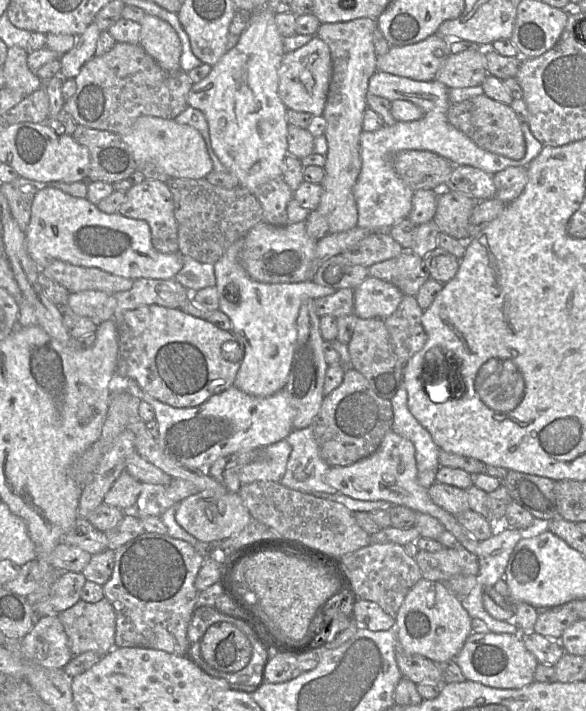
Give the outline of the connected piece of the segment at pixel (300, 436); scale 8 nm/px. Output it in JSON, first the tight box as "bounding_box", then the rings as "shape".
{"bounding_box":[279,424,338,495],"shape":[[[312,424],[293,430],[286,441],[291,445],[292,451],[285,474],[279,483],[310,495],[312,492],[337,493],[338,491],[325,481],[330,466],[320,454]]]}

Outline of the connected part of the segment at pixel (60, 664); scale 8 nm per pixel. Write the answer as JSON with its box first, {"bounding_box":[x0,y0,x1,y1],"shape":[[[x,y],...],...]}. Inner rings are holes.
{"bounding_box":[20,616,73,669],"shape":[[[58,616],[37,617],[20,644],[25,660],[46,668],[63,669],[73,657]]]}

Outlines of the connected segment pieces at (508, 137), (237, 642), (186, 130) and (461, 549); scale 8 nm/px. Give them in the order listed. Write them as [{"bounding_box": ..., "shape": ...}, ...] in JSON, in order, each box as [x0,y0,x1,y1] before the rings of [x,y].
[{"bounding_box":[447,94,526,160],"shape":[[[481,94],[461,102],[452,103],[448,109],[447,118],[455,128],[462,131],[484,150],[513,160],[520,160],[525,156],[526,143],[521,123],[508,104]]]},{"bounding_box":[200,621,252,673],"shape":[[[224,621],[208,627],[200,640],[200,651],[209,665],[226,673],[242,670],[252,657],[252,645],[247,636]]]},{"bounding_box":[121,116,213,179],"shape":[[[141,116],[121,138],[130,148],[137,164],[151,164],[170,178],[200,179],[213,170],[201,133],[192,126],[176,123],[174,119]]]},{"bounding_box":[414,544,479,582],"shape":[[[462,544],[452,548],[443,547],[435,552],[418,550],[414,559],[422,577],[431,581],[447,582],[457,576],[476,576],[479,572],[477,555],[468,551]]]}]

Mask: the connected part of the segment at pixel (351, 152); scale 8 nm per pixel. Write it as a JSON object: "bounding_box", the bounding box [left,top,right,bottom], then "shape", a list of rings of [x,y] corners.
{"bounding_box":[316,17,377,234],"shape":[[[368,17],[347,22],[321,23],[316,36],[330,49],[332,79],[322,116],[327,122],[327,140],[323,192],[317,211],[328,222],[329,234],[350,230],[357,226],[358,212],[353,189],[361,171],[360,134],[363,131],[363,116],[367,105],[368,84],[377,71],[377,54],[374,46],[376,20]]]}

